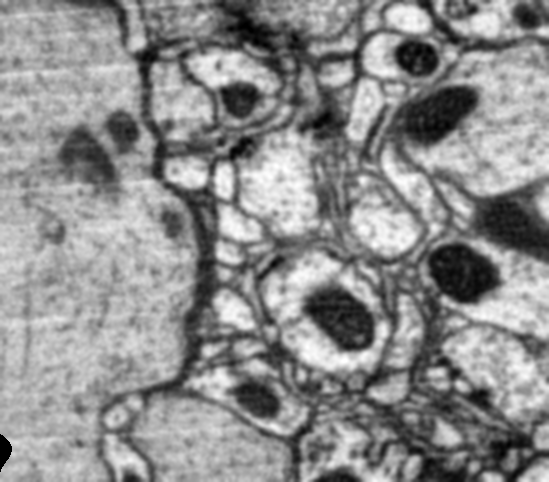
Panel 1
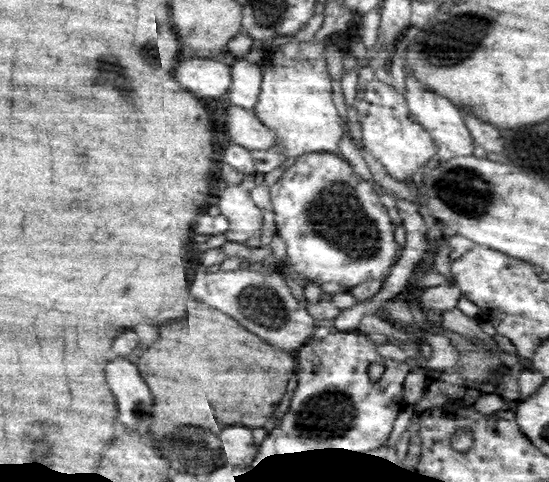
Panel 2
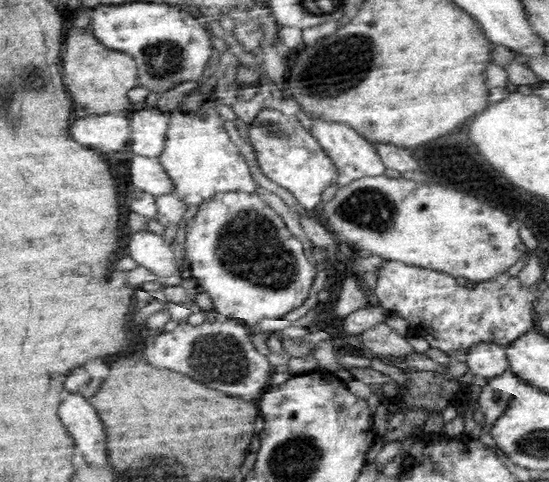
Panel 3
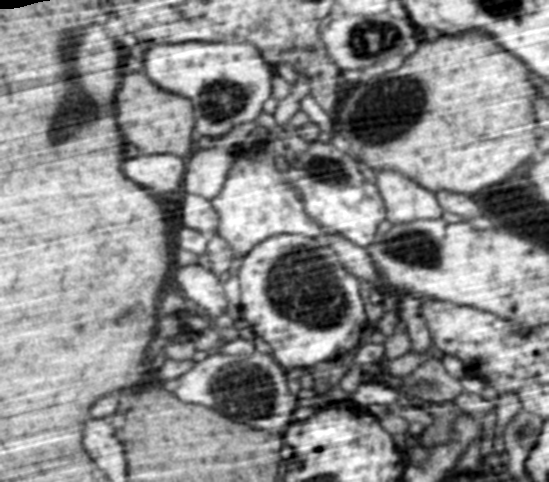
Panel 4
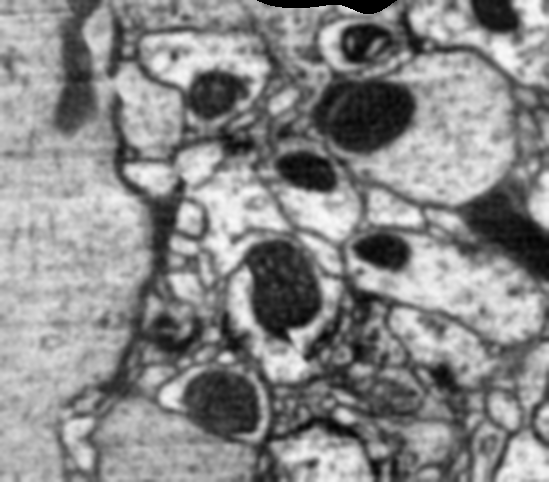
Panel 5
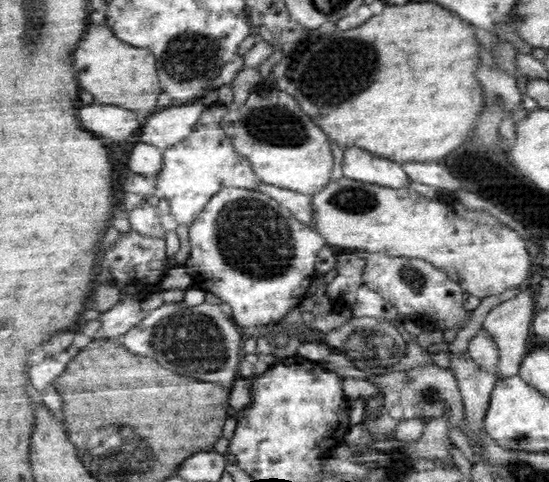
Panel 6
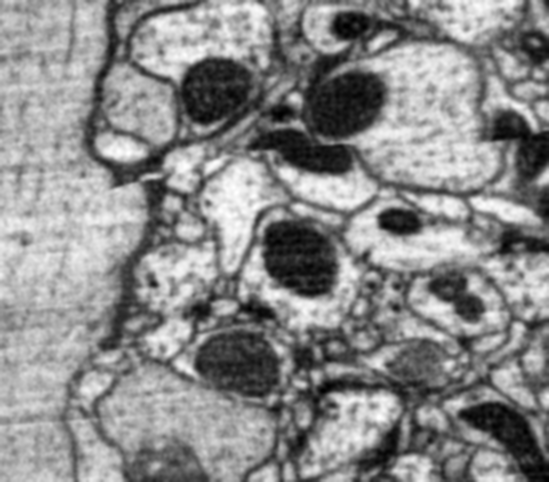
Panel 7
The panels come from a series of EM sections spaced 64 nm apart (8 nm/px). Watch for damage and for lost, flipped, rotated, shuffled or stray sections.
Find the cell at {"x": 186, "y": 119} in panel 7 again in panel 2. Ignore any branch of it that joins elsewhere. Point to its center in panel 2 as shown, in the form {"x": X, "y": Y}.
{"x": 277, "y": 1}

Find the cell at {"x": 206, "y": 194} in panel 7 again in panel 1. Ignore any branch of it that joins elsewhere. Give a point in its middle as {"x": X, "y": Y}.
{"x": 277, "y": 182}

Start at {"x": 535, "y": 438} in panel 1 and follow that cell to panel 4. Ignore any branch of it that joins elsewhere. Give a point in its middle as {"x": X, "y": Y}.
{"x": 538, "y": 397}

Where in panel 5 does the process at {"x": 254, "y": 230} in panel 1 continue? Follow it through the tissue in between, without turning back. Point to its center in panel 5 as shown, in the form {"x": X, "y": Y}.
{"x": 190, "y": 219}

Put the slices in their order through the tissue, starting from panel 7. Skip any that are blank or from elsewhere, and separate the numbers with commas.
7, 6, 5, 4, 3, 2, 1

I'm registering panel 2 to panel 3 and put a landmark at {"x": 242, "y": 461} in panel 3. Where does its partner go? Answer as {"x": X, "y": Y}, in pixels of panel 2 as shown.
{"x": 270, "y": 410}

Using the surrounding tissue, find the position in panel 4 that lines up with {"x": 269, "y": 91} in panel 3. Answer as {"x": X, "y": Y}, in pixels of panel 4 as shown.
{"x": 325, "y": 131}

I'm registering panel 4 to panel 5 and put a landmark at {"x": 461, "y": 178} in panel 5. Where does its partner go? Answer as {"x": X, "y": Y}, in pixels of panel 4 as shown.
{"x": 475, "y": 167}

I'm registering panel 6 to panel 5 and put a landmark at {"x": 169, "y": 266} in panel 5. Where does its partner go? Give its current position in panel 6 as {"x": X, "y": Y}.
{"x": 133, "y": 209}

